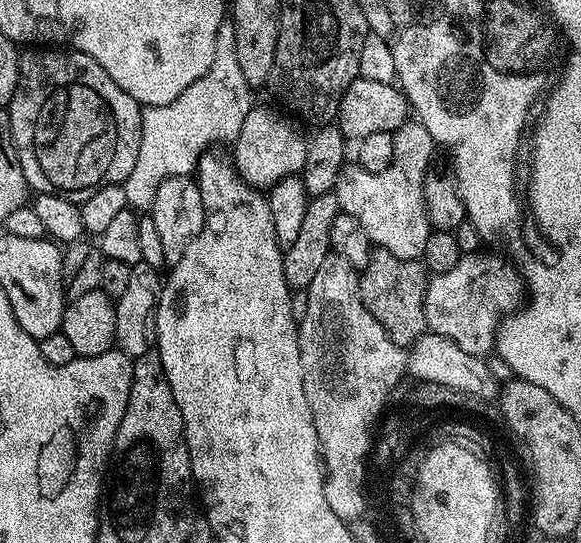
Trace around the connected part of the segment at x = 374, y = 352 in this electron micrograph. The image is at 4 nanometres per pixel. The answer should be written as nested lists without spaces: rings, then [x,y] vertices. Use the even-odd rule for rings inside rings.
[[[332,253],[325,258],[307,288],[307,305],[299,315],[297,336],[299,365],[303,369],[303,393],[307,393],[307,405],[311,405],[311,417],[315,421],[321,462],[325,468],[327,505],[331,505],[331,513],[335,513],[335,517],[344,520],[361,511],[358,488],[361,486],[361,461],[368,443],[368,428],[378,426],[385,402],[390,402],[391,396],[406,378],[407,351],[391,341],[383,325],[379,325],[379,321],[371,317],[367,305],[363,305],[358,268],[353,267],[351,261]]]

